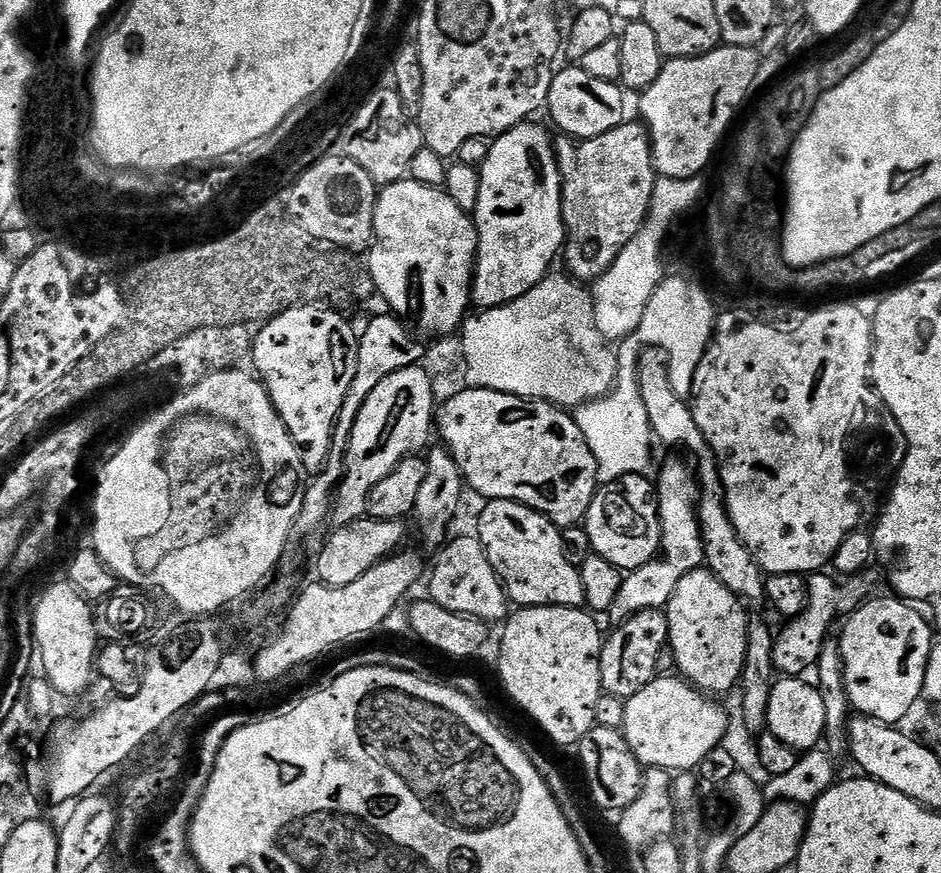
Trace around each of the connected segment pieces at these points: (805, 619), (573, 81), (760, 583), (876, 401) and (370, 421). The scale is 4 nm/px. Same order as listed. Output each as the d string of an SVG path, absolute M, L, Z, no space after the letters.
M875 570L859 572L858 575L847 581L848 589L844 589L839 584L841 581L835 575L832 575L833 577L824 575L828 574L812 574L807 577L808 602L806 610L802 610L802 614L791 617L785 623L788 625L781 632L775 633L774 662L777 673L783 674L785 677L800 678L815 669L818 658L822 654L822 646L830 639L831 632L828 631L831 630L832 623L836 619L839 621L845 614L851 613L857 606L865 603L875 593L872 591L875 590L876 583L880 580L880 576Z
M578 66L564 68L552 77L550 94L546 112L561 129L563 135L573 136L575 140L598 138L598 134L606 134L606 130L614 130L614 126L625 123L624 96L626 92L619 83L602 82L602 78L594 78L586 74Z
M663 347L647 348L638 358L638 387L646 406L647 417L652 427L652 435L668 448L681 448L696 459L694 475L698 481L698 503L696 513L700 519L700 529L704 539L704 563L707 571L715 574L722 586L729 588L737 598L763 601L765 573L756 565L756 559L746 550L744 543L730 522L728 507L724 501L724 487L720 481L720 465L712 454L712 447L706 442L698 422L692 417L689 401L676 391L672 384L672 370L669 353Z
M871 356L865 368L864 391L863 396L860 396L858 412L854 416L854 422L847 429L847 435L844 435L843 447L840 450L844 455L849 496L856 506L856 519L861 523L871 516L879 494L883 490L885 493L889 484L895 479L908 453L905 434L886 402L882 401L879 389L880 384L876 384L876 360Z
M413 366L382 378L382 382L374 386L374 394L370 394L360 407L348 439L344 471L330 509L331 523L343 526L365 519L370 490L374 490L374 486L378 486L378 482L398 466L398 462L407 456L423 453L429 447L431 436L434 436L434 399L427 373L420 366Z

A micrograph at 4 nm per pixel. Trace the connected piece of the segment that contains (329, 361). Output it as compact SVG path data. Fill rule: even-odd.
M299 304L257 331L250 357L286 430L290 430L293 442L300 447L305 473L312 478L324 471L336 419L358 370L358 332L344 316L347 315L334 307Z

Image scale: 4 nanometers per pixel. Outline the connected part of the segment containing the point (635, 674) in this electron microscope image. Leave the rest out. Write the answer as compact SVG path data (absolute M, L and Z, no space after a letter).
M659 608L642 610L611 630L612 637L605 639L600 655L600 681L607 695L627 698L657 679L656 667L660 664L660 655L663 652L665 655L668 642L668 613Z

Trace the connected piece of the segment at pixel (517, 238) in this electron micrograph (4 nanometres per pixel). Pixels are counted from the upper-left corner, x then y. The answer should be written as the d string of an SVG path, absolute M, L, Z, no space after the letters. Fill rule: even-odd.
M525 122L514 126L508 132L495 137L491 141L488 153L484 159L484 163L480 165L478 171L480 173L480 189L478 190L478 206L474 213L474 223L476 225L476 270L472 278L472 299L471 303L477 309L501 308L504 304L514 302L518 298L522 298L530 290L534 290L534 286L538 286L549 275L551 266L555 260L561 255L564 241L564 219L562 218L562 190L560 189L560 171L558 170L558 162L556 161L556 146L553 137L548 137L548 132L540 124L532 124L536 122Z

